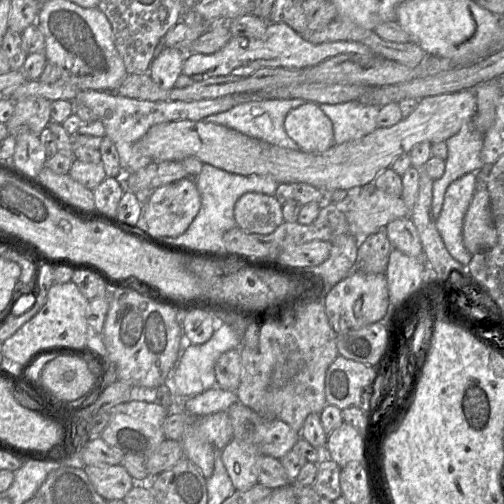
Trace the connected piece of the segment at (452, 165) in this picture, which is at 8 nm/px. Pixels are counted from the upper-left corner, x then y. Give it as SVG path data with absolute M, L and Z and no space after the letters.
M472 119L465 122L457 134L448 138L446 145L448 154L445 160L445 171L439 179L434 180L432 188L432 214L435 218L435 223L442 210L444 195L448 186L467 173L479 171L484 165L481 160L483 134L476 129Z

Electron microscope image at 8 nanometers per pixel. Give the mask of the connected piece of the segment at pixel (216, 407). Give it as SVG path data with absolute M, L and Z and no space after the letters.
M216 385L201 394L185 399L183 407L190 416L204 416L227 411L237 401L235 392L224 390Z

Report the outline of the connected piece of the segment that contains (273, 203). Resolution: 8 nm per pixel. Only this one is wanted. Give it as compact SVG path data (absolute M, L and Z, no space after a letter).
M248 192L235 203L234 219L242 230L267 235L284 221L282 206L275 196Z

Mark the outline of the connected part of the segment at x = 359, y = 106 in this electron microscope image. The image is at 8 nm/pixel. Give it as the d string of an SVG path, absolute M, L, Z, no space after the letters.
M348 101L319 104L333 125L336 145L361 139L377 128L377 116L382 106Z

